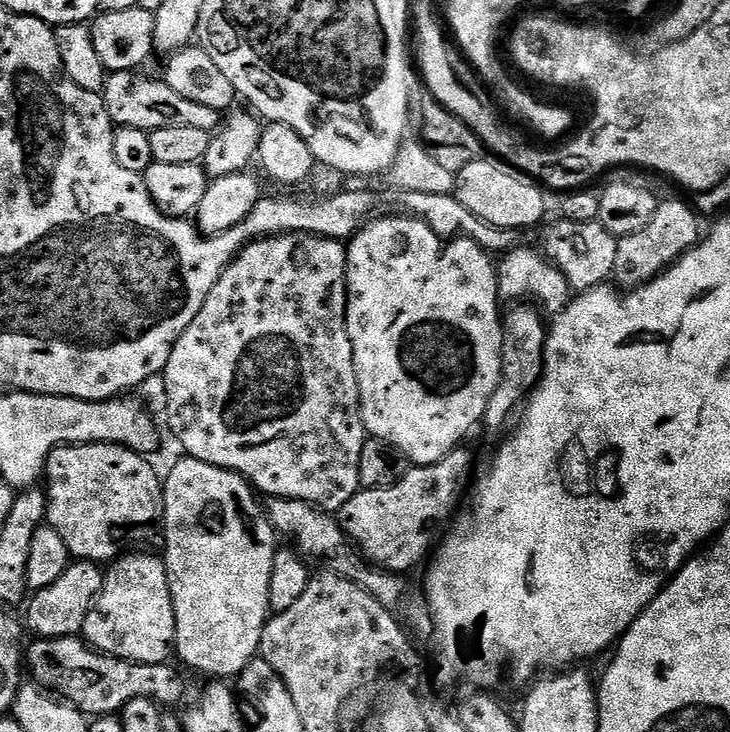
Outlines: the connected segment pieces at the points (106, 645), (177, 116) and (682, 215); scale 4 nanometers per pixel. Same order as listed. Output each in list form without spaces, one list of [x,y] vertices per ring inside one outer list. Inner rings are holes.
[[[148,550],[125,554],[107,569],[100,596],[86,614],[82,636],[97,652],[119,660],[162,664],[173,655],[176,642],[174,602],[163,559],[144,551]]]
[[[114,72],[105,79],[103,98],[106,110],[110,114],[113,125],[134,126],[143,132],[166,130],[170,126],[198,126],[198,130],[215,132],[222,113],[210,110],[210,106],[201,106],[199,102],[190,102],[190,98],[182,98],[163,79],[147,80],[136,72]]]
[[[661,199],[656,206],[654,218],[642,230],[629,236],[619,237],[616,241],[618,254],[614,254],[614,270],[612,276],[621,289],[631,290],[649,284],[655,276],[666,271],[675,260],[679,260],[685,252],[689,252],[700,243],[710,231],[710,224],[691,203],[684,200]]]

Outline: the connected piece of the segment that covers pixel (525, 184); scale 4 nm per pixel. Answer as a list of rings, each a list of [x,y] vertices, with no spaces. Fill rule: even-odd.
[[[476,158],[455,175],[455,196],[474,218],[505,230],[532,228],[544,216],[545,189],[499,158]]]

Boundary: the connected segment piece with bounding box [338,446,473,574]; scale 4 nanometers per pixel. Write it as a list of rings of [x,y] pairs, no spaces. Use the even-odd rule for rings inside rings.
[[[461,446],[443,456],[438,462],[409,467],[404,477],[385,488],[361,488],[354,494],[354,498],[350,498],[350,502],[346,502],[346,506],[340,508],[338,519],[342,530],[360,549],[369,564],[383,568],[385,572],[408,574],[411,568],[418,567],[420,562],[422,564],[429,557],[457,511],[456,498],[460,490],[464,483],[465,486],[469,483],[473,475],[472,456],[466,449],[467,447]]]

